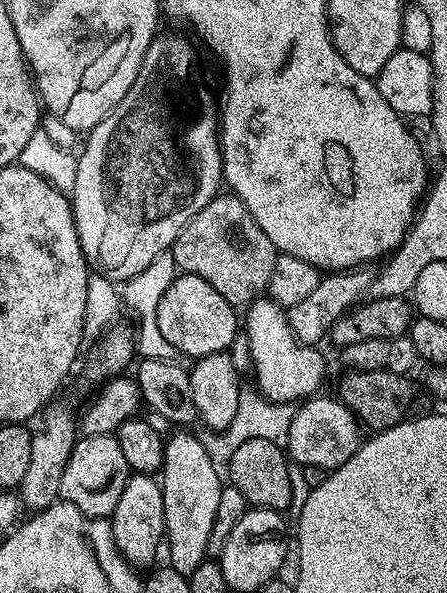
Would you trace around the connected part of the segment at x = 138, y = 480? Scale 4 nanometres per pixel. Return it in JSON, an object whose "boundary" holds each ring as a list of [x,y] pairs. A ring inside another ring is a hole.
{"boundary":[[[131,474],[125,482],[125,490],[121,490],[121,498],[117,498],[117,506],[109,517],[111,533],[115,549],[126,563],[136,569],[143,570],[146,564],[156,563],[155,555],[160,554],[164,543],[165,509],[162,502],[162,486],[151,474]]]}

